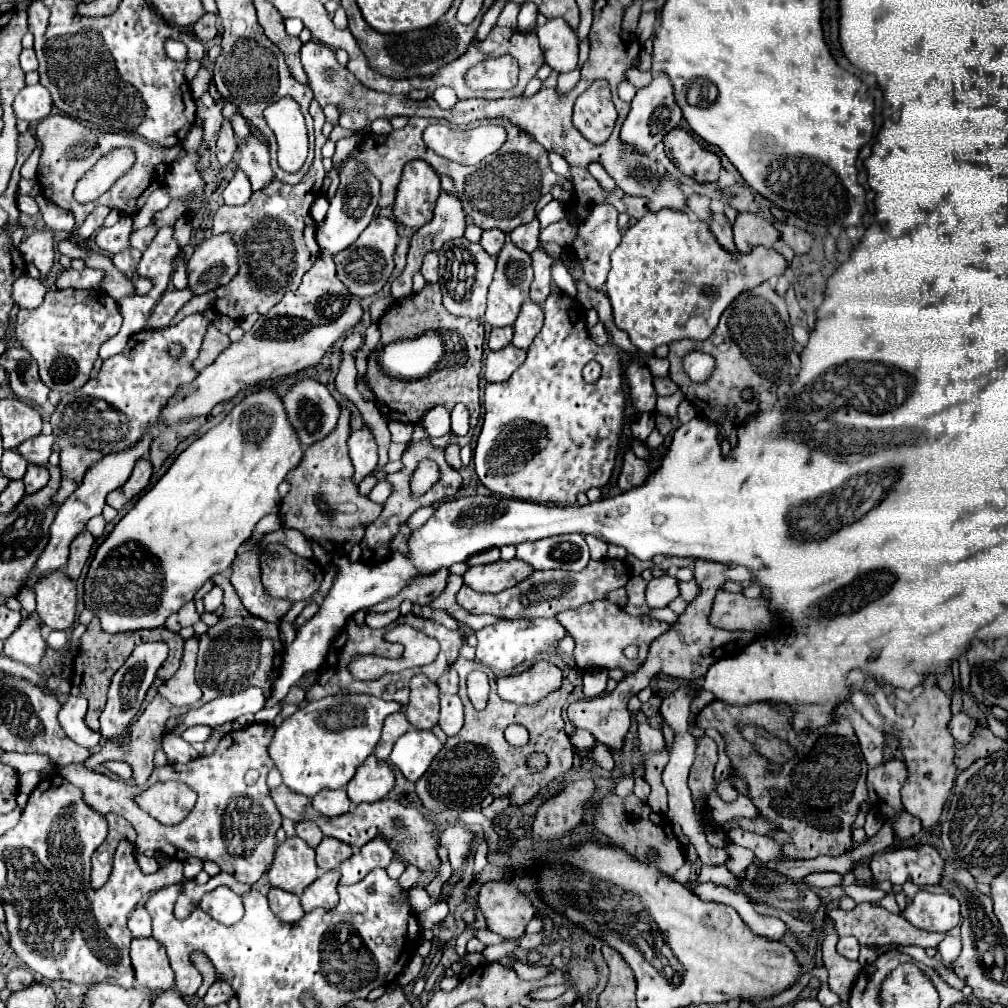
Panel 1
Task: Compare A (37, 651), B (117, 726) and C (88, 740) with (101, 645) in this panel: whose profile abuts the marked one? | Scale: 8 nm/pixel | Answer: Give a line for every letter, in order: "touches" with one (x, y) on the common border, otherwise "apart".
A: apart
B: touches (117, 670)
C: touches (85, 712)

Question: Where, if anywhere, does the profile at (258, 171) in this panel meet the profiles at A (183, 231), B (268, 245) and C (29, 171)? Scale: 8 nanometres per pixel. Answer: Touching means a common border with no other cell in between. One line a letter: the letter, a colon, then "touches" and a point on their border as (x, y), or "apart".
A: apart
B: touches (263, 187)
C: apart

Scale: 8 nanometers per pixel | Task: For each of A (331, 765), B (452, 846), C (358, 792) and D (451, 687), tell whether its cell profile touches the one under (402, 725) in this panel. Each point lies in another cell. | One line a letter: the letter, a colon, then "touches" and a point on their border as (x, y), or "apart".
A: touches (382, 727)
B: apart
C: touches (379, 759)
D: apart

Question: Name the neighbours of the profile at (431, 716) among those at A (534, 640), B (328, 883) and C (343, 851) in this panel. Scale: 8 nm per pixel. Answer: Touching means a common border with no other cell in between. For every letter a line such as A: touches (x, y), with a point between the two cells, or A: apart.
A: apart
B: apart
C: apart

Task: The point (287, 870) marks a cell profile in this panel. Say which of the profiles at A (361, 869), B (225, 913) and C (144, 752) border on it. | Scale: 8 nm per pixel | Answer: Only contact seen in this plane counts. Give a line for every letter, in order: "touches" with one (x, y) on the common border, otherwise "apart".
A: apart
B: apart
C: apart

